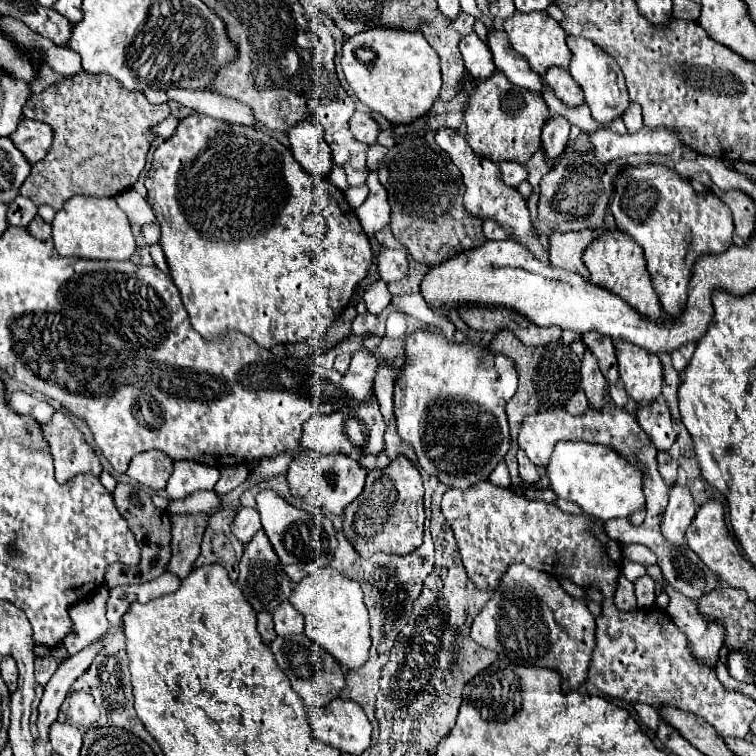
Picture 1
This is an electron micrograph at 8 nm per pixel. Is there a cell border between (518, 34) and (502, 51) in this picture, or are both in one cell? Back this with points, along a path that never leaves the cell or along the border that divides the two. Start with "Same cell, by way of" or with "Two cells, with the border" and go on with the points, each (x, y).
Two cells, with the border (500, 26), (507, 33), (511, 47), (519, 55), (526, 57), (531, 69), (543, 77)

